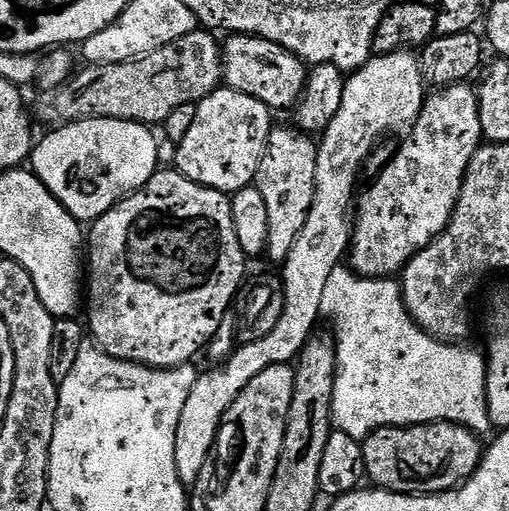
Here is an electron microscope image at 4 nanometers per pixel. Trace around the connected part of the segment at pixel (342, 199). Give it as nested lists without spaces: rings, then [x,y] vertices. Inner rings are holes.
[[[398,50],[386,55],[377,54],[368,60],[365,67],[351,72],[347,76],[344,92],[342,93],[342,106],[338,108],[334,121],[322,132],[322,138],[318,143],[318,169],[316,170],[316,192],[314,193],[314,205],[310,209],[310,217],[306,217],[306,225],[302,225],[302,233],[298,241],[294,243],[294,249],[290,251],[290,257],[282,264],[282,282],[284,284],[284,309],[282,321],[274,327],[273,332],[262,341],[254,341],[237,346],[232,356],[219,364],[209,375],[201,374],[197,378],[194,389],[190,391],[190,397],[186,399],[186,406],[182,409],[182,421],[178,421],[178,437],[176,438],[176,468],[178,477],[184,482],[185,488],[192,489],[199,484],[200,474],[204,466],[213,458],[216,445],[216,436],[225,422],[229,411],[236,407],[236,398],[248,385],[270,365],[279,363],[291,364],[299,356],[317,330],[322,319],[322,303],[329,294],[328,282],[336,271],[340,262],[345,262],[350,251],[352,241],[352,229],[354,226],[354,200],[357,198],[356,178],[368,159],[368,154],[376,147],[376,142],[383,135],[391,131],[403,132],[411,128],[412,122],[420,116],[426,98],[426,84],[420,72],[420,60],[411,50]]]

